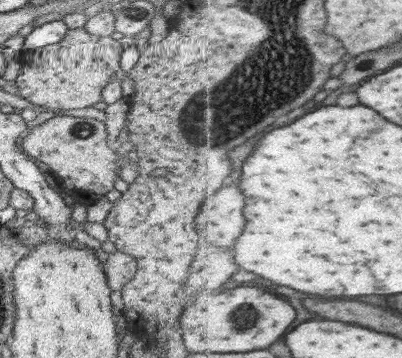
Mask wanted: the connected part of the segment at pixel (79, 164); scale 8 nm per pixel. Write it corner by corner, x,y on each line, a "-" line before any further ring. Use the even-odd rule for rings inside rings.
65,115
51,117
26,131
22,136
20,145
28,156
45,163
49,173
55,173
59,179
67,179
69,183
65,183
65,185
69,185
71,189
81,189
75,195
81,195
81,193
103,195
107,191
111,191
120,170
114,148
107,146
107,132
105,132
104,123
97,119

